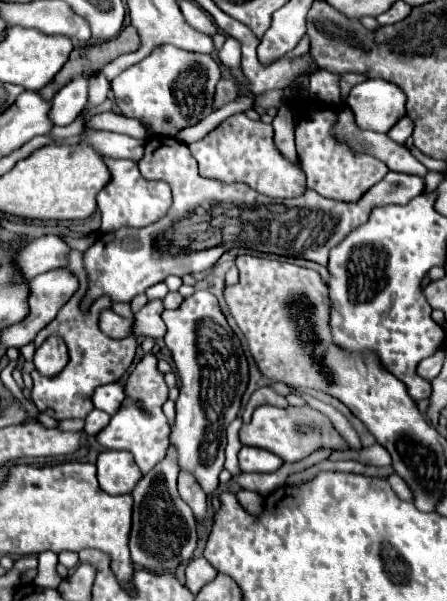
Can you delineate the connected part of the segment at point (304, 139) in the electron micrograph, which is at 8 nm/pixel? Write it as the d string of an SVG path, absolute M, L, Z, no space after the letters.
M320 104L312 112L300 110L300 106L296 106L296 110L298 114L302 114L294 128L298 160L302 164L302 170L306 172L308 186L314 188L318 194L342 202L354 202L388 174L388 168L382 160L370 154L358 154L352 148L348 148L348 144L336 138L334 124L338 120L338 114L334 108Z

